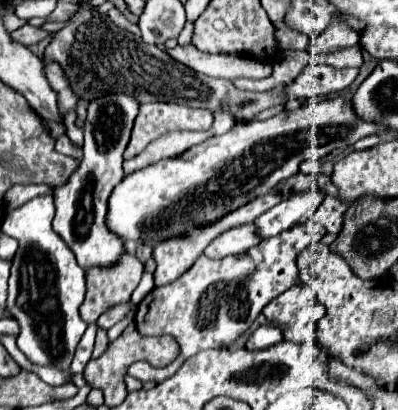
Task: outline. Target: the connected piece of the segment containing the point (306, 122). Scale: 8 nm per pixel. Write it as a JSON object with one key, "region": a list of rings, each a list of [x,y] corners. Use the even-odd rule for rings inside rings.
{"region":[[[344,98],[304,104],[298,110],[280,112],[278,116],[262,122],[238,122],[230,132],[222,136],[212,136],[210,140],[196,144],[194,148],[190,148],[190,152],[184,152],[182,156],[160,160],[150,168],[128,174],[110,194],[106,226],[110,228],[110,232],[116,232],[116,236],[122,236],[124,240],[136,240],[148,246],[156,246],[162,240],[170,240],[174,236],[188,236],[194,228],[214,224],[214,220],[220,220],[222,216],[226,216],[226,212],[234,212],[234,208],[248,204],[250,200],[254,200],[254,196],[264,196],[280,180],[294,176],[302,160],[320,160],[336,148],[354,144],[362,136],[382,132],[382,126],[360,120],[354,114],[350,102],[346,102]]]}

